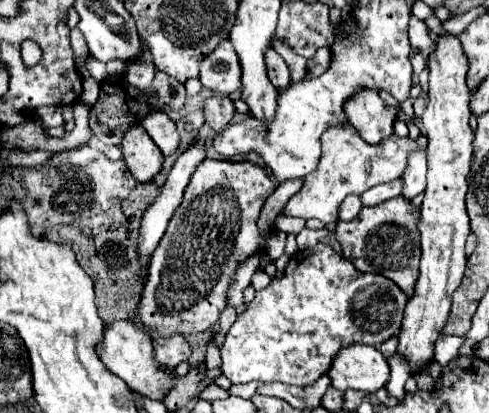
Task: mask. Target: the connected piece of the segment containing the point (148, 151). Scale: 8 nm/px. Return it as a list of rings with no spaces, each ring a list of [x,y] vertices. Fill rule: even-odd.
[[[142,126],[124,132],[120,150],[136,182],[150,182],[162,170],[164,156],[160,154],[160,150],[156,150],[156,144],[152,142],[152,138],[148,138],[148,132]]]

